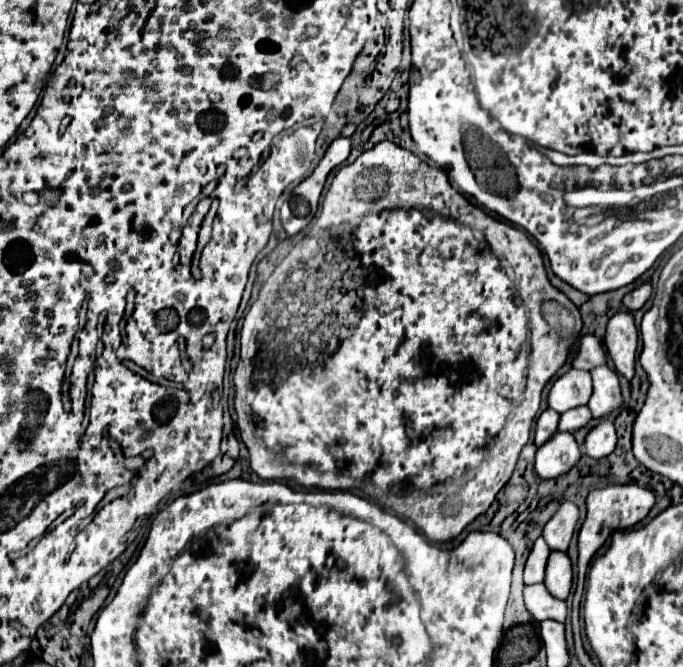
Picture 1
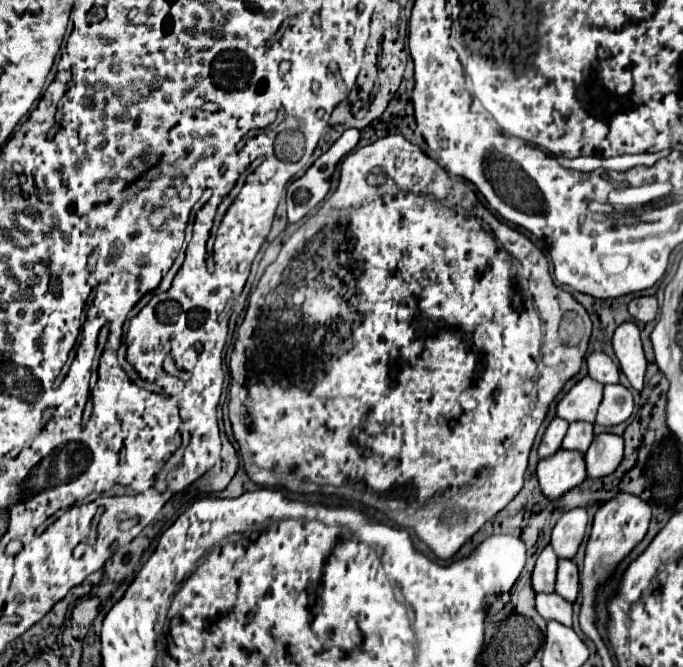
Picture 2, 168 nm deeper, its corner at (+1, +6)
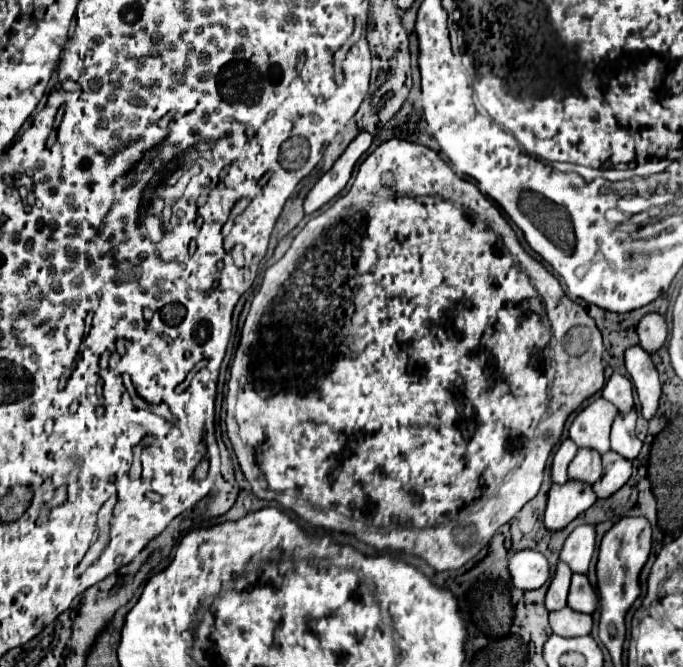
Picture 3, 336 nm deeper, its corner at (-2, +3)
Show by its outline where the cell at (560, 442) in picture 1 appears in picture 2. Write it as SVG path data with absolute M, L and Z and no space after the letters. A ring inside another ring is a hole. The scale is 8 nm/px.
M560 449L556 455L538 463L538 479L542 493L550 501L556 501L586 481L584 457L580 453Z

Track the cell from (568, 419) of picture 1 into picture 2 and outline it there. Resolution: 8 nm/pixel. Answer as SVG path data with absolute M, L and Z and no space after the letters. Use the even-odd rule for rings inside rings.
M578 421L578 423L570 425L562 447L568 449L568 451L578 451L578 453L586 455L586 449L590 447L592 439L594 439L592 427L588 423L584 423L584 421Z

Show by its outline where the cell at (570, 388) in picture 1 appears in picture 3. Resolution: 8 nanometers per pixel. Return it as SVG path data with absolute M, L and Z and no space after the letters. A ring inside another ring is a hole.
M597 396L591 398L589 404L577 412L569 426L569 436L577 446L593 448L599 454L609 450L609 430L611 422L617 414L617 408L609 404L609 400Z

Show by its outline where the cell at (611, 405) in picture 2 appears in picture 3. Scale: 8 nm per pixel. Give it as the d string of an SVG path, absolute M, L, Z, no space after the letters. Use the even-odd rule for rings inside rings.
M633 406L627 414L621 416L621 412L617 412L615 422L611 426L611 450L615 450L617 454L633 460L637 458L643 442L635 436L635 420L637 420L637 408Z

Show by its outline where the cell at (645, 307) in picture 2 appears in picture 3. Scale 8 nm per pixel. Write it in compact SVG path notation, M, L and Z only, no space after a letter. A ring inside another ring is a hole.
M649 312L639 320L637 326L637 334L639 334L639 344L643 350L647 352L655 352L657 348L661 348L667 340L667 324L665 318L657 312Z

